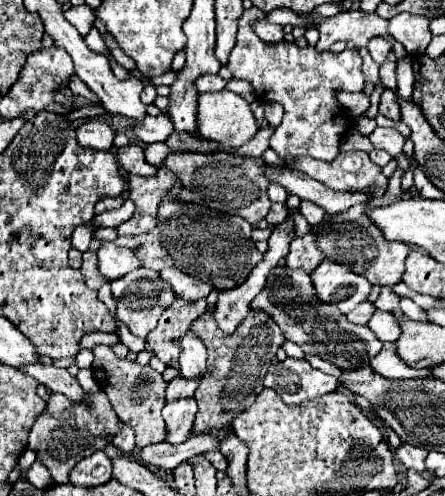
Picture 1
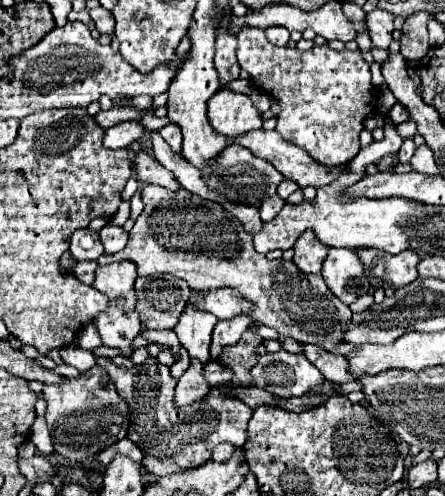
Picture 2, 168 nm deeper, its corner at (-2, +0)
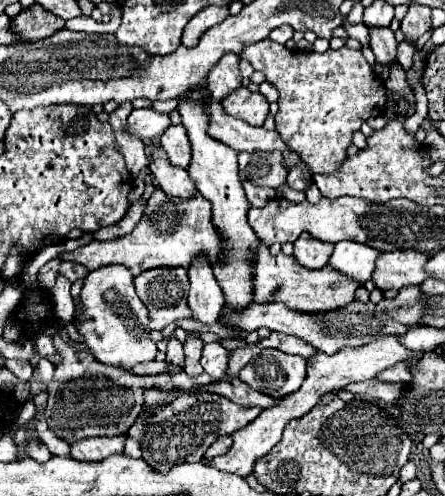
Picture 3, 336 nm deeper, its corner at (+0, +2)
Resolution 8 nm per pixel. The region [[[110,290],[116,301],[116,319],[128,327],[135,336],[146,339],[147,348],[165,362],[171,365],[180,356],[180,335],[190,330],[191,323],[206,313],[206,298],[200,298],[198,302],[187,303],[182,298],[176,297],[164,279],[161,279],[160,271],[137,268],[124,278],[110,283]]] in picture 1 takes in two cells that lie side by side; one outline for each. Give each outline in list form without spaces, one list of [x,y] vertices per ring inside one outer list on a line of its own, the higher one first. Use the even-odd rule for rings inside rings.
[[[137,268],[124,278],[110,283],[110,290],[116,301],[116,319],[128,327],[135,336],[146,339],[148,334],[157,326],[159,317],[171,310],[176,294],[164,279],[161,279],[160,271]]]
[[[176,297],[171,310],[163,312],[159,317],[157,326],[146,338],[147,348],[165,362],[171,365],[180,356],[180,335],[190,330],[191,323],[206,313],[206,298],[198,302],[187,303],[182,298]]]

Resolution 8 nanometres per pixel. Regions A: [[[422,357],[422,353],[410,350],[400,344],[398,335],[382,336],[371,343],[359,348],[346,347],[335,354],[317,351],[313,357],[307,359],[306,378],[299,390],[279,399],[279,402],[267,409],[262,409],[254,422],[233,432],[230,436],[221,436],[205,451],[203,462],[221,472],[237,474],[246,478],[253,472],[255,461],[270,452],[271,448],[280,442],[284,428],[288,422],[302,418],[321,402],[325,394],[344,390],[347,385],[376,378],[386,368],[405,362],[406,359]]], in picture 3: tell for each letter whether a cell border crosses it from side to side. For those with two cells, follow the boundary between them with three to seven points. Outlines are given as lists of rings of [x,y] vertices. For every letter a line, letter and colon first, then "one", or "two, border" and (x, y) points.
A: two, border (232, 435), (232, 443), (225, 453), (213, 459), (204, 459)

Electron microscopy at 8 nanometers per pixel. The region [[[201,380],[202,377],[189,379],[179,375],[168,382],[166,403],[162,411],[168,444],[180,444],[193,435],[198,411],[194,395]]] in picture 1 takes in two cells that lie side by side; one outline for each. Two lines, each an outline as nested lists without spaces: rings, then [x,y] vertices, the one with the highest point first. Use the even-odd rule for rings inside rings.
[[[179,375],[168,382],[166,389],[166,401],[194,397],[201,380],[202,377],[189,379]]]
[[[195,397],[166,401],[162,415],[167,426],[168,444],[180,444],[193,435],[197,411]]]

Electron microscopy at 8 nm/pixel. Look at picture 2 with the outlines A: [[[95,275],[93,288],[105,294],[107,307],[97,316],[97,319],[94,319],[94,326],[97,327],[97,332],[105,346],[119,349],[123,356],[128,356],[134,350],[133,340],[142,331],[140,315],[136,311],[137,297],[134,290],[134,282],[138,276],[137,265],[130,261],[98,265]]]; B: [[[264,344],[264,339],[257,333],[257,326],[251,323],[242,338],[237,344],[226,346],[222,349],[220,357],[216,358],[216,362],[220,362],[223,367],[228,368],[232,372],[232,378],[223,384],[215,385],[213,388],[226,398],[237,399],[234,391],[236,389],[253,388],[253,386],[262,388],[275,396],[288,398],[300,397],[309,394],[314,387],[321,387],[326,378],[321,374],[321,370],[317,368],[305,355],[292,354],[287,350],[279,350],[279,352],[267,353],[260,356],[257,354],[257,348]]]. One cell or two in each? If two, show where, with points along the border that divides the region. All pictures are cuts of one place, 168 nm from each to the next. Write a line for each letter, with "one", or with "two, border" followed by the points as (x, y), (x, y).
A: one
B: two, border (260, 356), (251, 369), (254, 385)

